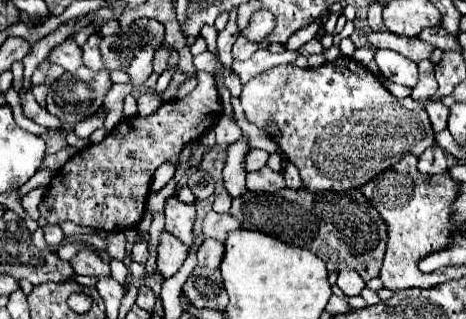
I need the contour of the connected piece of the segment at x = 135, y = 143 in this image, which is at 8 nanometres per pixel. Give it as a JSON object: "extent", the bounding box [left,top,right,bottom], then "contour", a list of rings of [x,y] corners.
{"extent":[40,72,222,232],"contour":[[[202,72],[198,86],[182,100],[164,102],[154,114],[122,120],[100,144],[74,154],[52,178],[48,194],[40,204],[40,216],[48,224],[72,220],[78,226],[90,226],[104,232],[124,232],[138,226],[144,216],[144,196],[150,194],[150,182],[158,166],[164,162],[178,164],[186,144],[196,142],[210,126],[216,124],[222,112],[216,80]]]}

